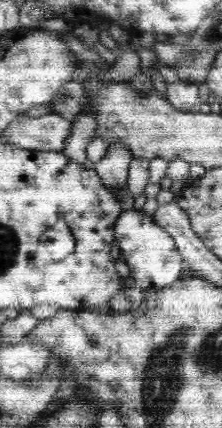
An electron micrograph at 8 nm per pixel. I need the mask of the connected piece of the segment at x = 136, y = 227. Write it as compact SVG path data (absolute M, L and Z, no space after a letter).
M131 207L122 210L115 219L114 227L111 228L112 235L116 235L116 241L122 249L121 256L136 279L138 287L149 291L160 291L160 289L174 283L182 275L186 267L181 252L175 246L173 237L160 224L150 217L144 217L142 211L136 211Z

